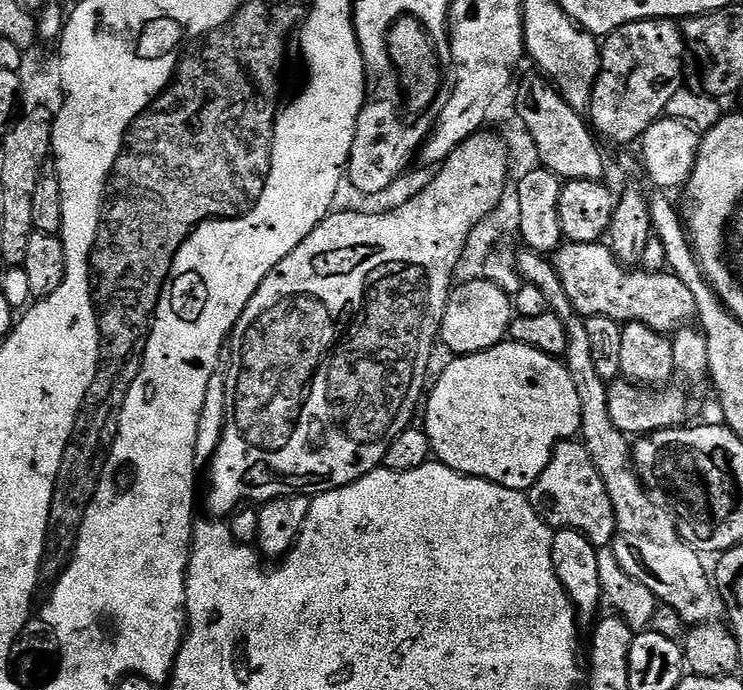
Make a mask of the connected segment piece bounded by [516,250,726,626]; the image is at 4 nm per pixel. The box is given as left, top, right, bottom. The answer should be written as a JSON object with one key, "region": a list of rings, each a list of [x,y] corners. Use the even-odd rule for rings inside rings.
{"region":[[[520,250],[516,256],[516,268],[520,271],[519,279],[537,286],[545,294],[549,309],[564,323],[568,345],[562,360],[574,378],[574,390],[578,390],[578,436],[586,454],[590,454],[590,462],[594,462],[594,470],[598,470],[606,486],[606,494],[610,494],[610,502],[614,506],[616,537],[610,546],[622,570],[626,570],[626,574],[630,574],[634,582],[642,582],[642,586],[653,592],[663,607],[673,608],[684,619],[685,625],[695,626],[719,621],[725,615],[726,609],[714,587],[709,569],[707,572],[700,561],[703,560],[701,553],[684,541],[682,534],[676,529],[676,517],[644,487],[632,463],[633,441],[625,432],[618,430],[618,426],[614,426],[610,419],[609,381],[603,380],[598,370],[594,370],[585,317],[570,302],[555,265],[545,255]]]}

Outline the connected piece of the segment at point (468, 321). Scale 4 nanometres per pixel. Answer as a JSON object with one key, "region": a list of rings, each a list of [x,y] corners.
{"region":[[[491,278],[457,283],[448,293],[446,310],[440,323],[439,339],[456,356],[472,352],[485,352],[496,344],[505,343],[508,328],[514,319],[514,300],[495,284]]]}

